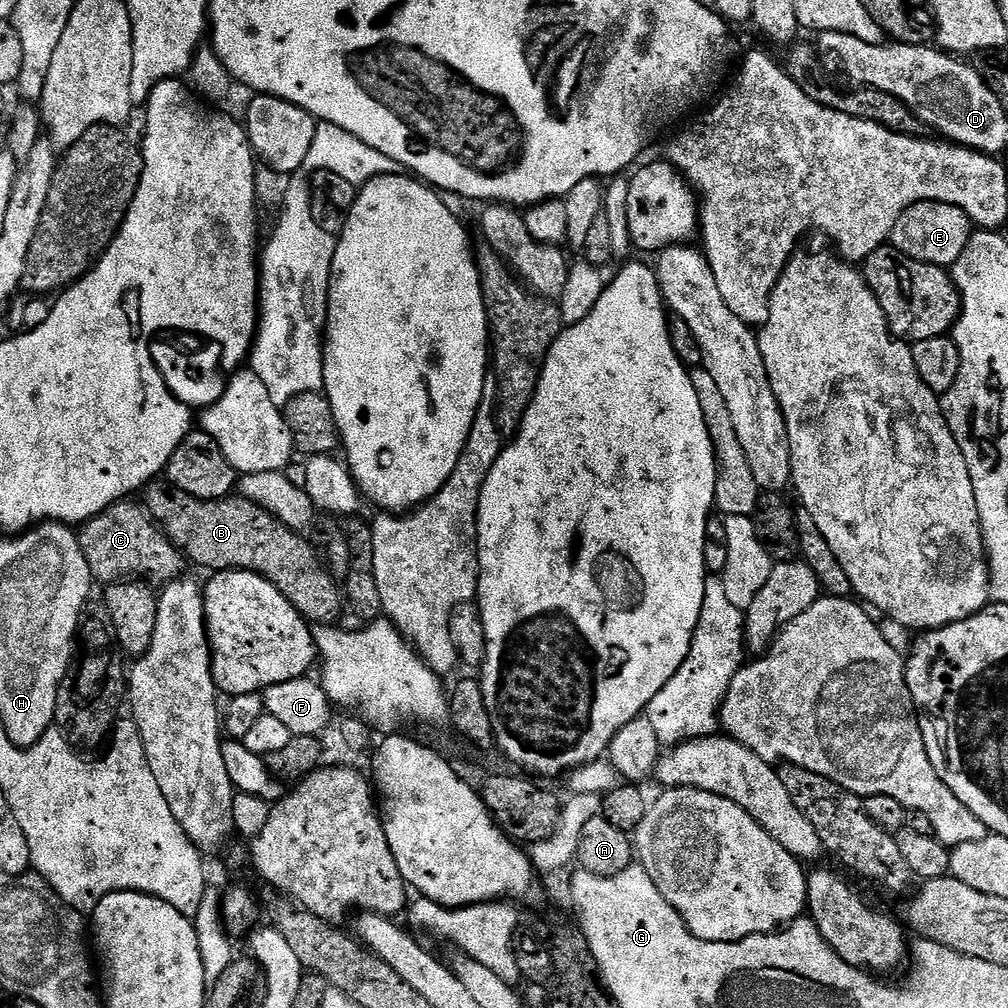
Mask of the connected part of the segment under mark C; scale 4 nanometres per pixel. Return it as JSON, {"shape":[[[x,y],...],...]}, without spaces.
{"shape":[[[132,502],[111,504],[105,512],[99,512],[79,529],[82,554],[86,554],[93,577],[99,583],[101,580],[104,586],[129,578],[163,586],[177,579],[186,565],[184,553],[160,531],[156,521],[139,503],[128,503]]]}

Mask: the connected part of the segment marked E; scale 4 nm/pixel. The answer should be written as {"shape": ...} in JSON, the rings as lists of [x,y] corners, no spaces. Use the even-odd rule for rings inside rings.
{"shape":[[[923,200],[911,204],[894,222],[894,230],[890,237],[891,247],[897,248],[902,254],[914,258],[918,262],[933,264],[939,268],[948,268],[956,264],[966,250],[968,239],[972,237],[974,225],[970,217],[958,206],[950,206],[946,202]]]}

